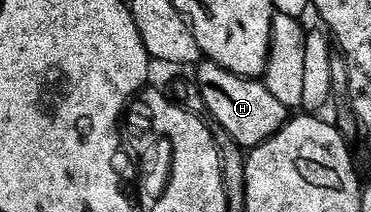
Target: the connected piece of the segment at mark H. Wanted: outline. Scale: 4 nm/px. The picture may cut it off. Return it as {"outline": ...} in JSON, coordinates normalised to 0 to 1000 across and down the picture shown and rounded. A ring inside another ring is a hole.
{"outline":[[[539,292],[526,307],[523,382],[539,434],[536,486],[561,505],[561,547],[598,575],[609,613],[650,703],[682,698],[728,651],[782,557],[782,514],[760,500],[739,443],[712,401],[709,373],[644,358],[615,340],[598,311],[569,292]]]}

